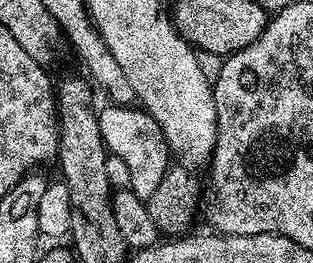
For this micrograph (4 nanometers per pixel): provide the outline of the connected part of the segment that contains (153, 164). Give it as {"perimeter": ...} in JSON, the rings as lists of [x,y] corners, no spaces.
{"perimeter":[[[107,104],[104,110],[102,107],[98,115],[101,136],[104,145],[107,146],[108,155],[120,157],[125,162],[131,177],[130,185],[135,188],[156,186],[169,168],[173,152],[168,148],[165,136],[155,122],[155,117],[142,108],[119,107],[114,104]]]}

